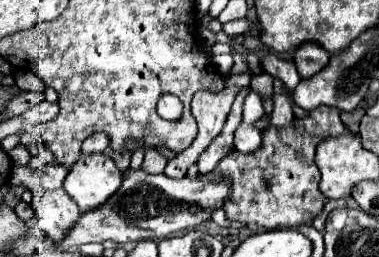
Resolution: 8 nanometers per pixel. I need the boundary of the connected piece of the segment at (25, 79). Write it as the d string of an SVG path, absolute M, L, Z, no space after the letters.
M16 72L16 86L22 90L32 90L32 92L42 92L44 84L40 82L40 78L34 72Z

